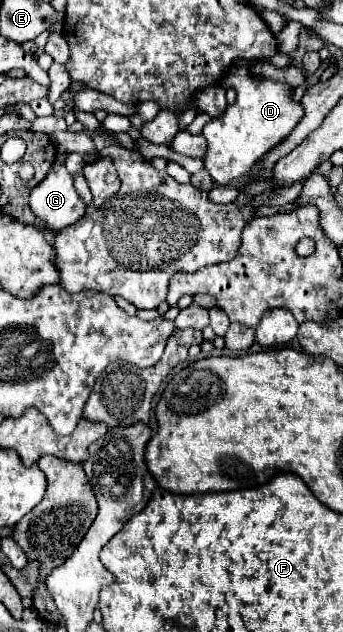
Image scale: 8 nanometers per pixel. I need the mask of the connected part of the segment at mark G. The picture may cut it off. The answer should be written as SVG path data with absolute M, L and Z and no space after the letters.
M55 162L47 178L33 188L29 202L35 216L45 220L55 232L75 224L87 210L85 200L73 186L73 176L67 172L65 164L59 162Z

